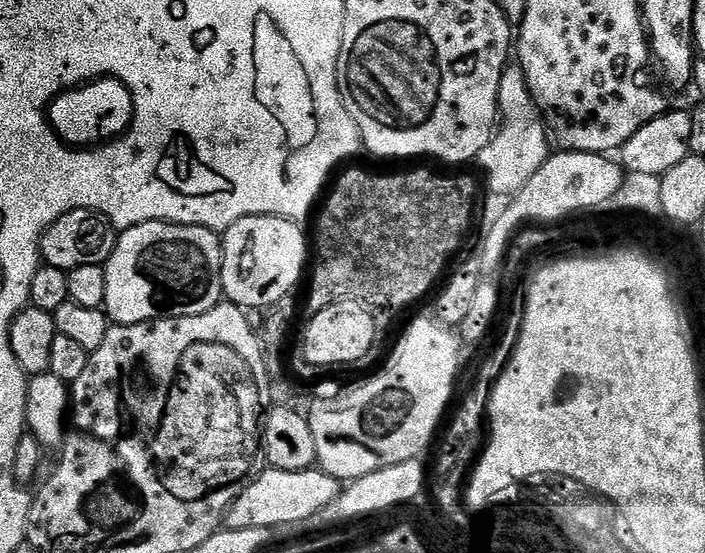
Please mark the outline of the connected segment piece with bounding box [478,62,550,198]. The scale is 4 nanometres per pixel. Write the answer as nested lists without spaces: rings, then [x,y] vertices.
[[[509,63],[504,69],[502,82],[498,86],[498,102],[500,121],[492,140],[480,151],[478,164],[484,167],[488,175],[489,190],[505,198],[512,198],[547,162],[550,155],[550,133],[540,109],[532,100],[526,74],[519,63]]]

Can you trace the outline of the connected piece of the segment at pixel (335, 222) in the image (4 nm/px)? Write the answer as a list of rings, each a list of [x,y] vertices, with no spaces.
[[[352,168],[349,172],[341,171],[335,177],[322,207],[319,209],[320,217],[316,220],[316,244],[314,240],[314,256],[316,252],[316,266],[312,272],[312,285],[308,288],[308,309],[309,313],[322,310],[331,304],[337,304],[340,300],[356,300],[364,307],[369,308],[376,316],[376,331],[384,334],[384,331],[391,326],[392,320],[388,316],[382,316],[380,312],[400,312],[403,308],[411,306],[415,300],[420,300],[432,287],[437,287],[436,279],[445,275],[444,267],[452,260],[452,255],[460,248],[468,227],[472,224],[472,207],[476,204],[476,184],[468,176],[443,176],[440,172],[431,172],[428,168],[412,168],[409,172],[367,172],[364,168]]]

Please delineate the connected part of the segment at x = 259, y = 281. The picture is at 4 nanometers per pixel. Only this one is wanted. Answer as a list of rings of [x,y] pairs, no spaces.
[[[247,216],[227,228],[222,236],[224,257],[220,263],[224,296],[245,310],[267,310],[282,298],[282,294],[292,292],[304,272],[304,255],[310,252],[309,241],[308,244],[304,241],[304,232],[300,228],[303,227],[297,221],[287,220],[285,216]]]

